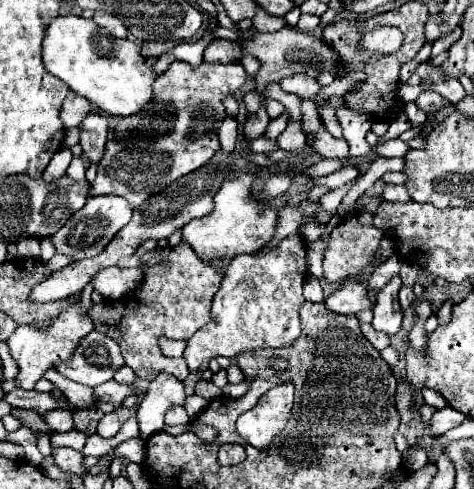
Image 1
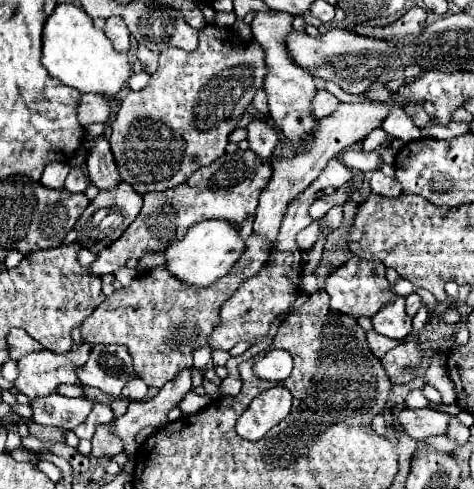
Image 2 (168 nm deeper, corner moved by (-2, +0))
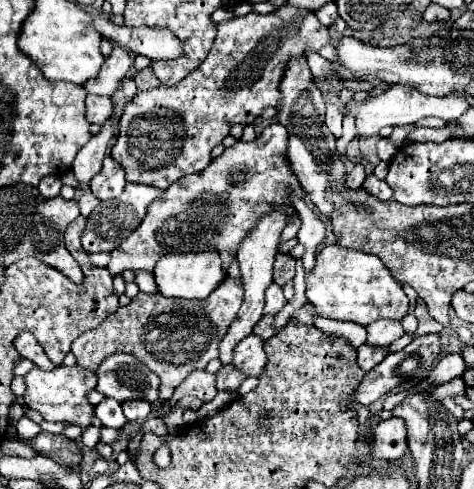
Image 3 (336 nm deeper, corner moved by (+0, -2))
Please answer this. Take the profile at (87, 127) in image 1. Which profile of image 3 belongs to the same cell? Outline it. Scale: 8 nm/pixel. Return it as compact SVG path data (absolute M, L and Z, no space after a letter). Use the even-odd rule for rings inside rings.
M105 156L101 172L97 172L89 184L91 184L91 192L99 200L111 200L121 196L125 186L125 172L111 156Z

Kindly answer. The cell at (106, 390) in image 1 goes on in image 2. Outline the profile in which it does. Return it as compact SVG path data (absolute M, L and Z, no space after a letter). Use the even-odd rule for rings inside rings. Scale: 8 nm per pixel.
M51 394L39 400L31 400L33 420L43 426L57 426L63 430L73 430L91 412L95 400L91 398L65 398Z

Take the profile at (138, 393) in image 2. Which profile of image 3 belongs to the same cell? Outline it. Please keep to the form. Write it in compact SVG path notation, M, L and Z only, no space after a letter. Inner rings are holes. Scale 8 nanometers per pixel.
M127 400L123 402L123 412L129 422L143 422L151 416L151 404L147 400Z

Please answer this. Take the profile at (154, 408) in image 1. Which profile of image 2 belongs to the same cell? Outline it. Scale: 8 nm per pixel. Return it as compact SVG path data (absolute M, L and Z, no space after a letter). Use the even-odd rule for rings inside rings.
M189 392L189 394L183 398L183 402L179 404L179 410L181 410L185 416L189 416L189 414L195 414L195 412L201 412L203 408L207 408L207 404L211 404L211 396L207 396L207 394L199 396L199 394L195 394L195 392Z

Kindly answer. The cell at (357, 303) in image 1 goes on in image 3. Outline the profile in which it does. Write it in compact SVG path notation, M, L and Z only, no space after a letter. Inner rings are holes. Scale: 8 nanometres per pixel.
M327 246L317 254L307 282L307 300L315 304L315 310L323 318L331 320L351 320L357 324L371 324L379 318L401 320L409 310L409 298L403 292L403 286L391 278L383 262L365 252L345 250L341 246Z

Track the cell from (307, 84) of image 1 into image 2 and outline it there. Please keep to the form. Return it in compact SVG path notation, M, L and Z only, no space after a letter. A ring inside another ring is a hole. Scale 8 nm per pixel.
M317 90L315 98L313 98L313 110L315 110L315 116L317 116L317 118L329 116L337 106L339 106L339 100L337 100L331 92L327 92L327 90Z

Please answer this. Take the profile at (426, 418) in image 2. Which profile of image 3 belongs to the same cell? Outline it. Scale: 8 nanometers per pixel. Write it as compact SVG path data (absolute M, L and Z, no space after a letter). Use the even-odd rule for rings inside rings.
M389 418L377 424L373 444L373 456L381 460L395 460L409 452L407 446L407 426L403 418Z

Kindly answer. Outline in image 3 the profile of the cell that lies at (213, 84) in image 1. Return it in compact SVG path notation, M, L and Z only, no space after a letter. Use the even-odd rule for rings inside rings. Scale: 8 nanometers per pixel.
M293 10L291 20L281 18L279 12L265 16L251 12L243 18L219 22L213 48L195 72L183 78L177 86L161 84L157 88L141 90L123 106L119 136L111 148L111 156L125 170L127 182L149 184L159 190L169 188L169 184L187 174L201 172L211 162L211 150L221 144L233 124L251 124L259 118L265 106L279 104L279 80L289 58L293 54L305 54L305 48L317 52L325 44L329 44L329 30L321 26L309 10Z

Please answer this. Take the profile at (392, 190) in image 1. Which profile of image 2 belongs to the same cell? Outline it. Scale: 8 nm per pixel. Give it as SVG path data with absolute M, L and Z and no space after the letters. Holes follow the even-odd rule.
M375 170L375 172L371 174L369 186L371 186L371 192L373 192L373 194L379 194L379 196L393 198L393 196L399 196L399 194L401 194L401 184L399 184L395 178L385 176L381 170Z

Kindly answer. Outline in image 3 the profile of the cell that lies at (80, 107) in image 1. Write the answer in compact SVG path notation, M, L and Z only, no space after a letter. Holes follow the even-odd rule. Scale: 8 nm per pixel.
M87 96L87 120L93 124L105 124L107 118L113 114L113 102L109 96Z

